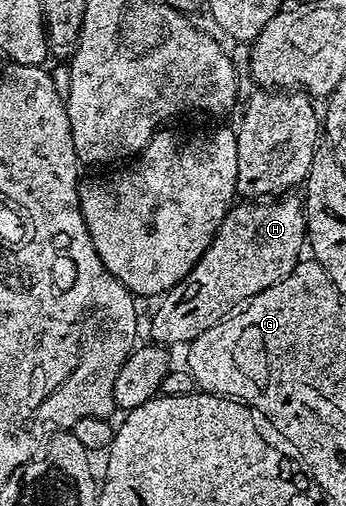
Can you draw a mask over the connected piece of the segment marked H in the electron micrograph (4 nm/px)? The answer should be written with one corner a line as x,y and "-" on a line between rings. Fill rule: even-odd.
285,194
280,198
270,199
270,204
265,202
251,202
255,204
234,203
232,208
218,226
213,240
206,248
206,252
195,262
193,269
186,274
185,279
178,282
172,289
160,297
161,305
153,316
153,325
149,332
152,343
162,346
169,344
188,345
199,334
211,330
220,320
225,319
234,310
240,309
242,305
258,296
267,286
279,282
289,271
299,263
299,257
303,252
303,245
307,240
305,230
305,213
300,199
297,200

